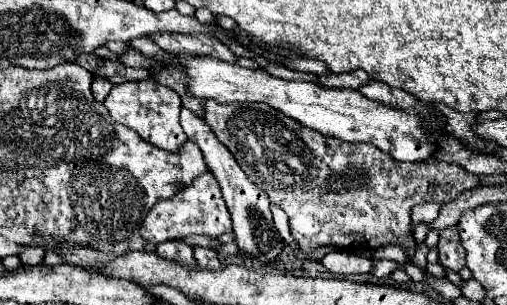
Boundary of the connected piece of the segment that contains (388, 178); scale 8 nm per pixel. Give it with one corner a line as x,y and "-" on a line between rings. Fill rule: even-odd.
202,101
202,107
206,123
216,133
220,143
228,147
250,181
270,197
272,205
278,205
286,211
290,233
304,253
310,253
320,245
334,245
356,253
360,253
360,249
372,251
386,245
398,245
406,251
410,263
414,263
416,241
412,237
410,209
424,201
448,203
462,191
478,185
476,175
466,173
460,165
442,163
436,159
398,162
374,145
346,145
346,141
334,141
334,137
314,133
314,129
298,125
298,121
292,117
270,109
270,105
222,105
218,101

